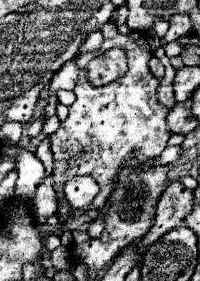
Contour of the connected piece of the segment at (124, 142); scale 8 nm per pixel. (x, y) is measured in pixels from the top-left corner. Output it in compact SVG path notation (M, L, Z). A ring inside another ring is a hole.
M145 33L117 35L115 39L107 39L97 53L83 53L77 57L77 65L81 69L81 75L73 89L77 101L69 107L69 117L61 121L61 127L49 137L51 153L55 159L55 167L53 167L55 193L63 191L63 183L69 177L89 175L99 183L99 193L95 197L93 207L101 209L115 187L113 177L123 167L123 161L131 159L133 155L135 161L145 161L149 157L161 155L161 151L165 149L171 137L169 127L165 125L169 107L161 105L157 99L157 89L161 85L161 79L149 73L147 61L151 57L153 55L151 55L151 47L147 45ZM115 45L119 45L127 53L129 71L119 81L113 81L105 87L91 87L89 81L85 79L85 65L89 63L91 57Z

